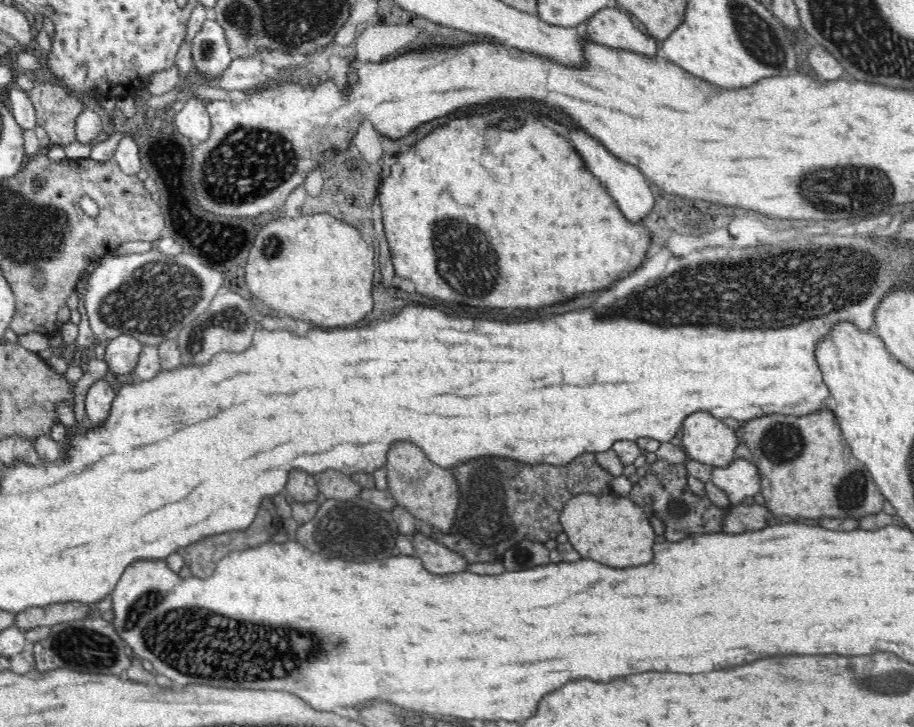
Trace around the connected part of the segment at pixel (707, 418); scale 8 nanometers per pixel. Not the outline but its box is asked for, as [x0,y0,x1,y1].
[682,412,742,466]

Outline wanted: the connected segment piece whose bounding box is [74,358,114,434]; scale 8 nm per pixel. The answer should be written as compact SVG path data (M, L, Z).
M98 358L96 360L84 360L84 366L86 366L86 372L80 378L80 382L76 384L78 386L78 406L74 408L74 414L76 414L76 420L80 424L78 434L88 430L88 428L94 428L90 418L88 418L88 412L86 412L86 396L88 396L90 386L102 378L114 378L114 370L106 360L98 360Z

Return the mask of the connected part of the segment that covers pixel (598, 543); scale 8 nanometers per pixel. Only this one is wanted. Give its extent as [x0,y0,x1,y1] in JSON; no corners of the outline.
[560,492,656,568]

